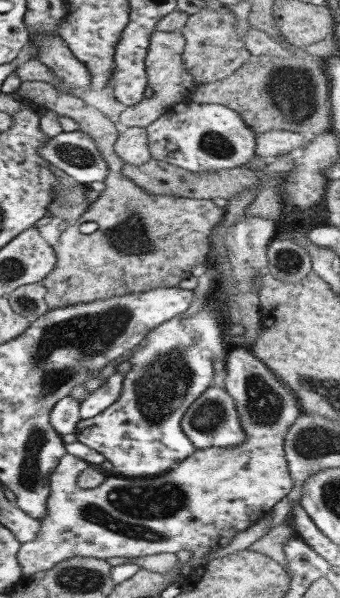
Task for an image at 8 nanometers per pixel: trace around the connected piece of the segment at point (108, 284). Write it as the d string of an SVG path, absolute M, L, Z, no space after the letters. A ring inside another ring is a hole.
M23 81L17 93L32 104L43 105L49 111L56 112L60 116L72 118L79 124L79 129L89 134L95 146L101 151L101 156L108 164L109 176L105 177L105 191L90 205L85 214L81 215L77 222L67 226L66 230L59 236L55 246L52 246L57 260L53 270L41 281L47 289L47 301L49 308L53 306L65 306L73 304L91 304L93 300L109 298L109 296L121 296L121 294L136 293L135 286L147 286L141 291L147 292L154 287L178 287L181 280L191 276L191 268L197 264L210 264L214 253L211 236L215 234L214 228L225 220L226 210L216 206L212 200L199 200L187 198L175 198L175 196L159 196L149 194L141 186L133 184L129 177L123 176L121 170L125 164L124 160L115 152L114 144L118 134L114 123L105 117L98 107L92 107L83 99L65 93L49 83L41 81ZM83 222L97 222L97 230L93 234L81 234L79 226Z

